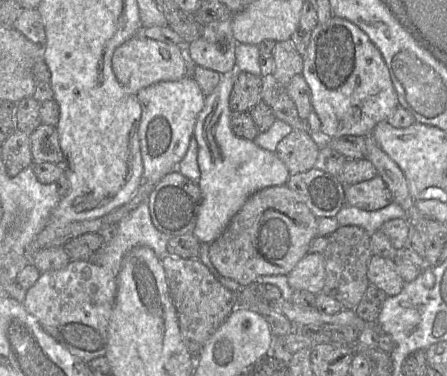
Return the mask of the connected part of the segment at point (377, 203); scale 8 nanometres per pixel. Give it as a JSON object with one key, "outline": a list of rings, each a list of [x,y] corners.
{"outline":[[[380,176],[345,186],[345,204],[373,211],[384,208],[393,202],[392,194]]]}

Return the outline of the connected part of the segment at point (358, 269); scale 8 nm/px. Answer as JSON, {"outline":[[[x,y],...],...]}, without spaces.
{"outline":[[[340,226],[327,237],[327,246],[322,254],[325,262],[325,284],[322,292],[339,301],[343,309],[354,310],[370,285],[367,270],[373,255],[371,235],[359,226]]]}

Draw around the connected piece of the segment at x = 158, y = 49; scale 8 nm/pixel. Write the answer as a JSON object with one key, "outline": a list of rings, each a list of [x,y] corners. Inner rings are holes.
{"outline":[[[140,34],[120,45],[112,56],[112,69],[118,82],[132,95],[159,82],[178,81],[190,74],[192,66],[187,53],[174,44],[160,42]]]}

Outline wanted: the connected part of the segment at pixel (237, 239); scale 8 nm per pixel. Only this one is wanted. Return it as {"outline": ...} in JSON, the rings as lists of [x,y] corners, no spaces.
{"outline":[[[286,185],[264,188],[246,200],[221,236],[209,244],[209,259],[221,276],[234,280],[241,287],[252,285],[260,276],[287,276],[309,252],[310,243],[317,236],[317,220],[301,197]]]}

